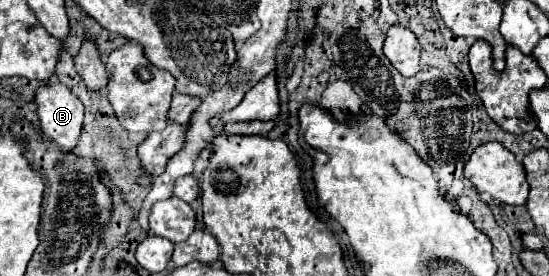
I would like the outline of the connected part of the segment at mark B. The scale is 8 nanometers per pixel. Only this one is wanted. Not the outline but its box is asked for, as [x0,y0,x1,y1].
[35,82,83,150]

